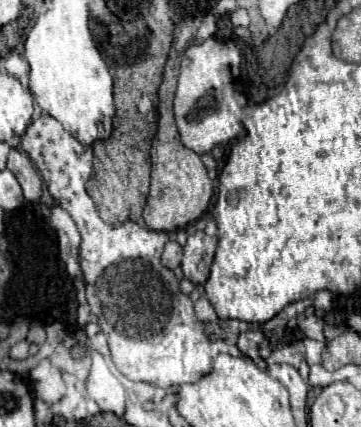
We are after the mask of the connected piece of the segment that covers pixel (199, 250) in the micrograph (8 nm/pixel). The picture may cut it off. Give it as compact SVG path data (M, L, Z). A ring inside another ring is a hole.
M203 230L193 232L183 246L183 274L193 284L203 284L209 278L209 268L215 256L217 236L209 236Z

